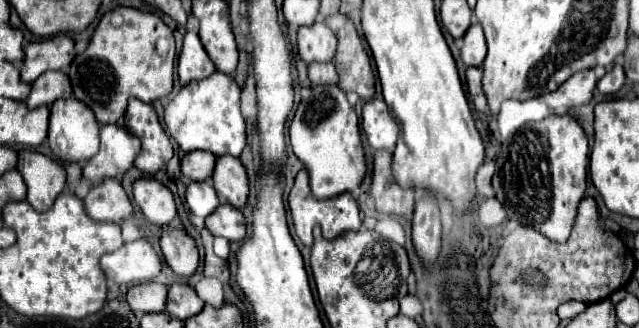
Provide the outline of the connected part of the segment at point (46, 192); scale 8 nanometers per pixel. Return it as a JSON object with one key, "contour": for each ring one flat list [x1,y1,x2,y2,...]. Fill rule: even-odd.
{"contour":[[20,151,16,169,20,171,28,185,28,203,36,211,48,211,54,199,64,189,66,183,64,167,42,153]]}

